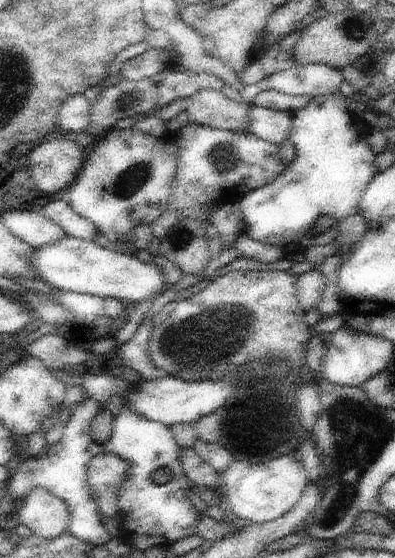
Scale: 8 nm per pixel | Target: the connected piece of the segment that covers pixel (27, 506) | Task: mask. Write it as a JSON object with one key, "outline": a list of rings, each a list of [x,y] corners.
{"outline":[[[41,486],[31,488],[22,501],[17,502],[16,509],[21,519],[20,522],[30,528],[39,537],[56,538],[69,532],[71,514],[68,505]]]}

